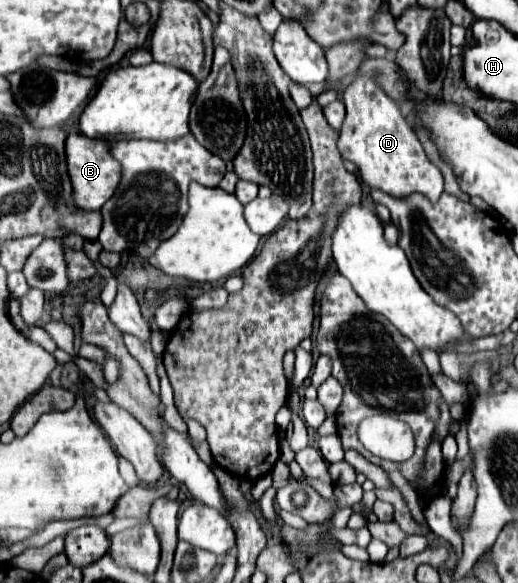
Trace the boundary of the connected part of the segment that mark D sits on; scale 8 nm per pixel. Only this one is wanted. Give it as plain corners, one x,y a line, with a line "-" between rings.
374,73
356,75
350,87
342,93
342,101
346,105
346,117
340,127
338,151
344,159
358,167
362,183
396,199
422,193
426,199
436,203
444,187
442,173
426,157
422,143
418,141
414,129
406,123
398,103
376,85

